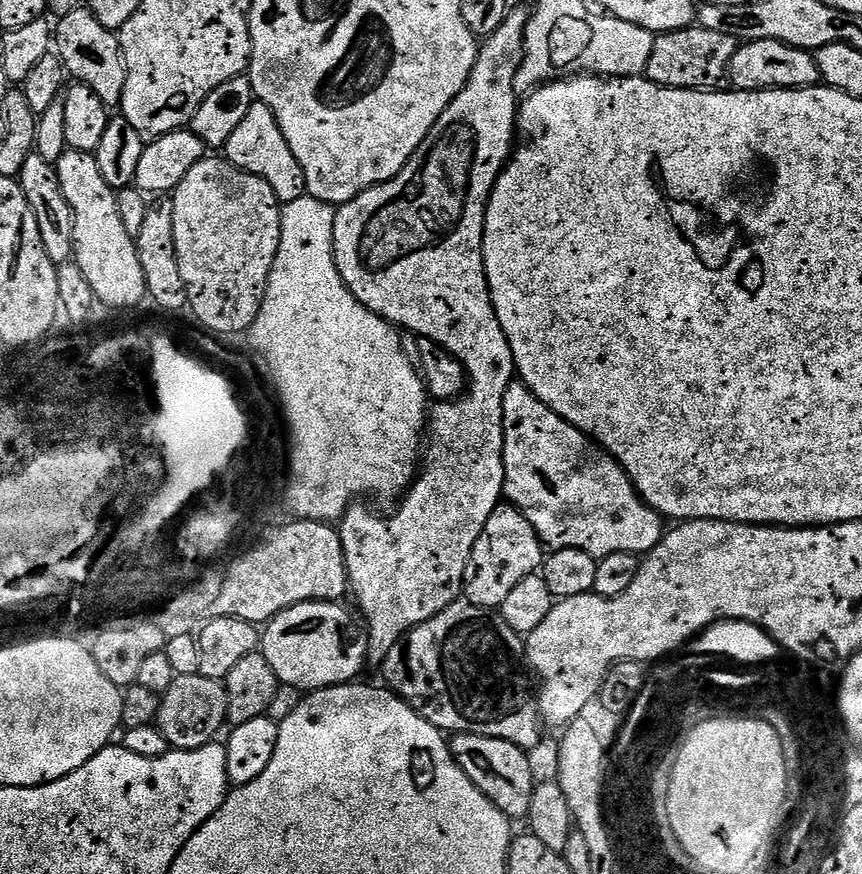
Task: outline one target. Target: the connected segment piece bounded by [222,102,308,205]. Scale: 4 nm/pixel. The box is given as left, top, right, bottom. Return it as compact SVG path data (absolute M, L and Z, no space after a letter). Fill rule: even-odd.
M254 102L246 119L238 125L238 130L234 130L234 134L230 134L230 138L224 143L222 152L235 168L262 178L262 182L266 182L266 186L274 190L281 205L298 202L298 198L307 193L306 174L302 166L298 166L298 158L294 158L270 106Z

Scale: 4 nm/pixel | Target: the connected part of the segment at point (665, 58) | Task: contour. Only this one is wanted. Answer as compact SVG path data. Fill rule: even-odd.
M699 26L661 32L650 50L647 79L663 88L682 90L716 90L728 80L728 67L734 58L738 42L726 34L714 34Z

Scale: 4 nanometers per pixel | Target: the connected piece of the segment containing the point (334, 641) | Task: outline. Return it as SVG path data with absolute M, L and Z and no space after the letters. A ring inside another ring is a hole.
M315 600L288 608L268 621L262 632L262 651L281 684L311 694L321 688L353 683L359 677L356 675L366 668L368 638L344 606Z

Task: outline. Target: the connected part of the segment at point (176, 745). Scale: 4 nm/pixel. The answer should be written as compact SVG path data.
M199 674L177 676L170 690L164 693L156 724L166 742L176 750L194 750L213 743L228 719L228 690L221 681Z

